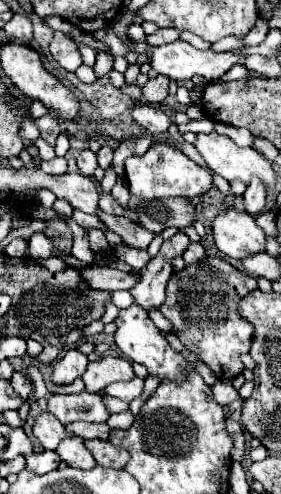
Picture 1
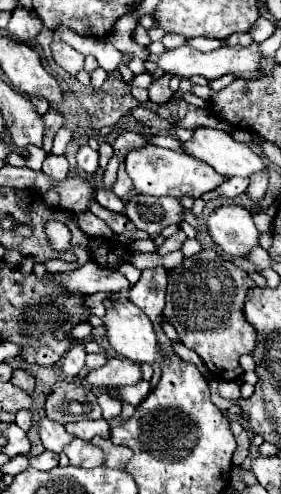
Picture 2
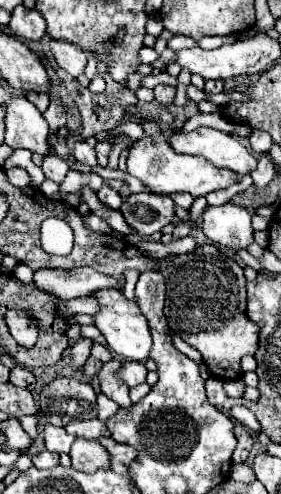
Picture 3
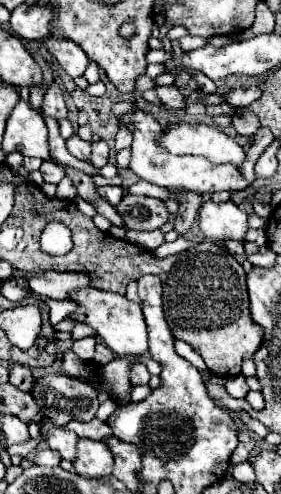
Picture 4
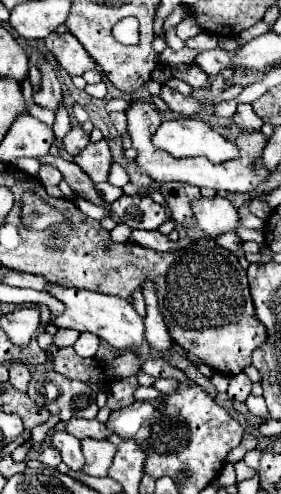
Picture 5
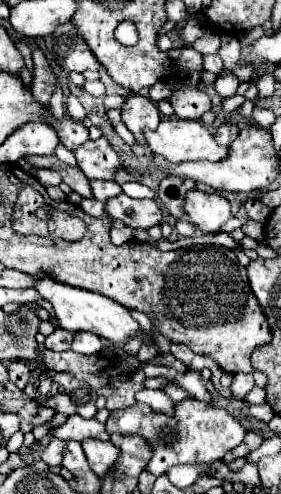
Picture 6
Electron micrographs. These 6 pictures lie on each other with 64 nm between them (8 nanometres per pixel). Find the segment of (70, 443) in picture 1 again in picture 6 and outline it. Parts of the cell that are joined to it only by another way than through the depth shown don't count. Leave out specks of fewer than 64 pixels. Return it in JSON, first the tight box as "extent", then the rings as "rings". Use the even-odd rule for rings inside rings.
{"extent":[82,440,120,476],"rings":[[[84,440],[82,442],[82,450],[84,450],[86,458],[88,458],[90,468],[98,476],[104,476],[110,470],[110,466],[120,456],[120,448],[114,446],[110,440],[108,442],[102,442],[102,440]]]}

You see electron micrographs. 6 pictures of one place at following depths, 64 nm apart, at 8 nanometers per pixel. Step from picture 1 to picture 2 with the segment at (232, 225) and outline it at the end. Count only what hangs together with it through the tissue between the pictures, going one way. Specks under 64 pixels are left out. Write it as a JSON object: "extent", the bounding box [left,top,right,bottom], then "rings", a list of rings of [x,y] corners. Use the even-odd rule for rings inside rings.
{"extent":[206,206,260,256],"rings":[[[220,206],[206,218],[206,228],[216,246],[228,256],[246,256],[258,246],[260,232],[252,222],[252,212],[242,206]]]}

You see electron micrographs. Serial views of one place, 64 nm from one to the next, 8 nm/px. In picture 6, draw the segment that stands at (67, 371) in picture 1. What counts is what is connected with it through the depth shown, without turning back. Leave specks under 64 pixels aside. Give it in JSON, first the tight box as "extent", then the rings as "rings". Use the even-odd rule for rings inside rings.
{"extent":[72,332,102,354],"rings":[[[74,332],[72,350],[78,354],[98,354],[102,348],[100,336],[94,336],[92,332]]]}

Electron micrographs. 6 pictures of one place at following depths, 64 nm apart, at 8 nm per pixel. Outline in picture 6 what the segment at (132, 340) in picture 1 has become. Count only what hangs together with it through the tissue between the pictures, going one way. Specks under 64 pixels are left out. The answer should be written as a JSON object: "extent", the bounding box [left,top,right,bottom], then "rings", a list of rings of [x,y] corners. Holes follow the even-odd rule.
{"extent":[34,276,140,346],"rings":[[[44,276],[44,278],[36,278],[34,290],[52,304],[54,314],[60,322],[62,328],[66,328],[68,332],[78,332],[78,330],[88,330],[94,332],[100,338],[110,340],[116,346],[122,346],[126,340],[130,340],[130,336],[140,328],[138,322],[130,316],[130,310],[116,304],[114,300],[94,294],[90,290],[82,290],[82,288],[74,288],[68,284],[62,284],[58,280],[54,280],[52,276]]]}

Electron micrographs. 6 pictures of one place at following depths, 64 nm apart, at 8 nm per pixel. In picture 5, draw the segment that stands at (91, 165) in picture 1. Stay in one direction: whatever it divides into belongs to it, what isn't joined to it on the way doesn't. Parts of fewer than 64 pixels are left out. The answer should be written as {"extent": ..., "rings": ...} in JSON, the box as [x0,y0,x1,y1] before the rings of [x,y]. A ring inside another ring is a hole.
{"extent":[64,126,90,156],"rings":[[[72,126],[70,132],[64,136],[64,146],[72,156],[76,156],[76,152],[80,152],[80,148],[84,148],[88,142],[90,136],[84,132],[82,126]]]}

